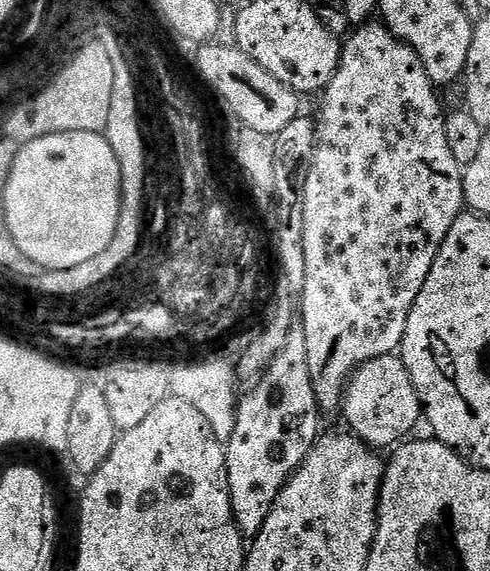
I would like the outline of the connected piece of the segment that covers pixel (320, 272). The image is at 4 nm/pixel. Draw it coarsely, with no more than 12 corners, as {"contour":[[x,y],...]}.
{"contour":[[355,26],[300,183],[319,412],[464,211],[414,51]]}

